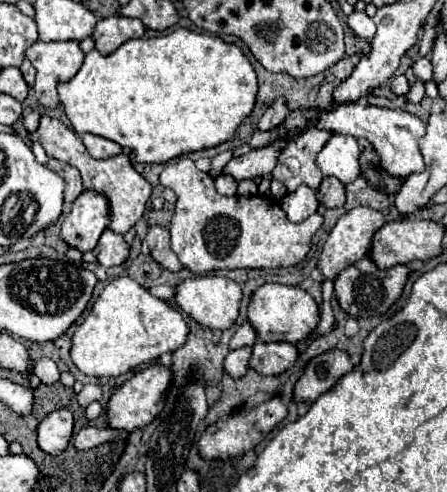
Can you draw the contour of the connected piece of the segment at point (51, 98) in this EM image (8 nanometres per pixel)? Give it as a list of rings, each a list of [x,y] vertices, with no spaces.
[[[36,41],[26,49],[26,57],[36,67],[34,91],[38,101],[48,109],[60,107],[56,87],[58,83],[70,81],[84,59],[78,41]]]

